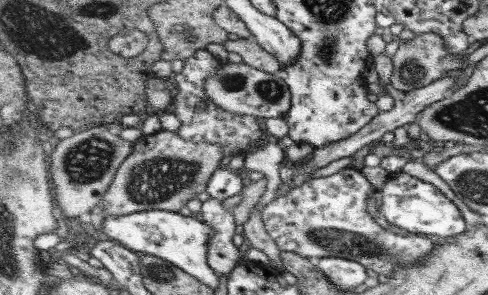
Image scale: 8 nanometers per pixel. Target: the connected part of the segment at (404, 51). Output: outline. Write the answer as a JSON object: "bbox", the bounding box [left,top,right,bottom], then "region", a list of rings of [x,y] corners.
{"bbox":[389,32,463,92],"region":[[[427,32],[415,35],[413,39],[399,43],[399,47],[391,57],[392,70],[389,76],[389,84],[395,89],[406,92],[431,83],[440,78],[446,71],[460,69],[463,63],[463,53],[451,54],[446,49],[443,39],[437,34]]]}

